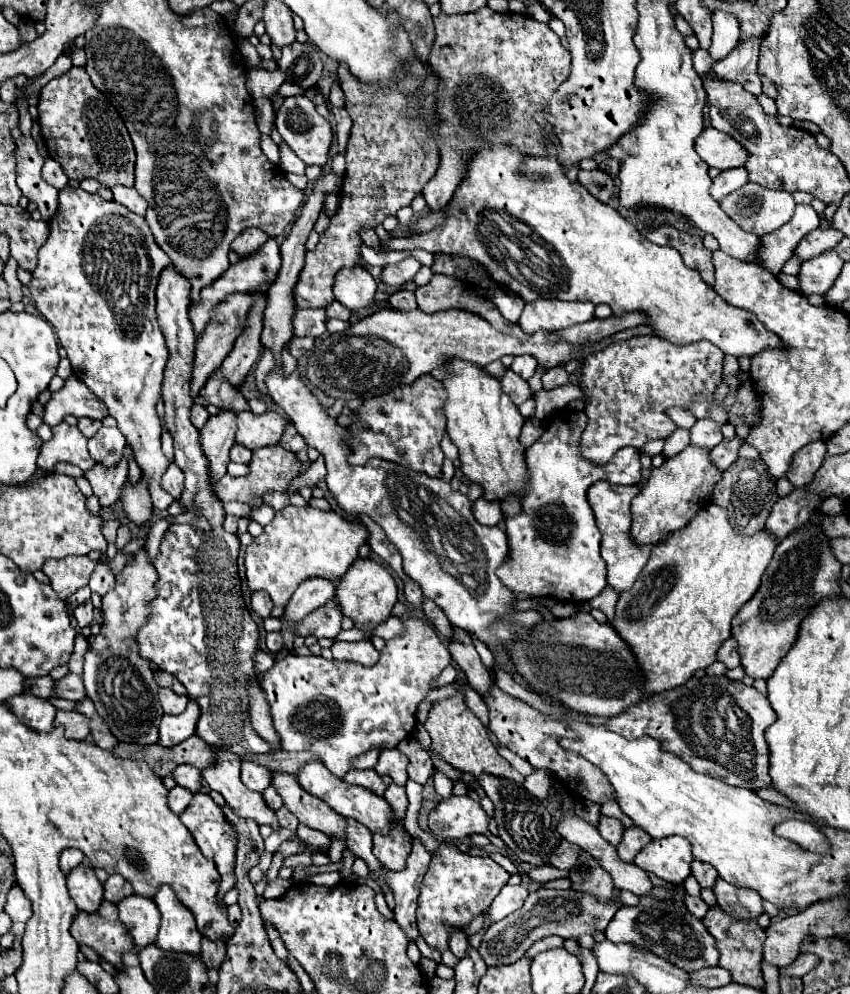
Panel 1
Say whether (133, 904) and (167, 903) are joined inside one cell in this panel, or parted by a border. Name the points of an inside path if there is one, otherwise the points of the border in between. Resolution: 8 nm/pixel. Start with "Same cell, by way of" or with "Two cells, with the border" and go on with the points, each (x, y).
Two cells, with the border (153, 898), (154, 903), (156, 903), (161, 913), (161, 925), (159, 926), (157, 937), (155, 938), (155, 944)

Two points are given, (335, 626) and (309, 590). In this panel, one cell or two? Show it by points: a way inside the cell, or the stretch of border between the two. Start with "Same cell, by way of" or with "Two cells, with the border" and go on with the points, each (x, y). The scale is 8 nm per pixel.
Two cells, with the border (297, 636), (297, 624), (301, 624), (307, 616), (310, 616), (310, 613), (325, 605), (330, 599), (335, 598)

